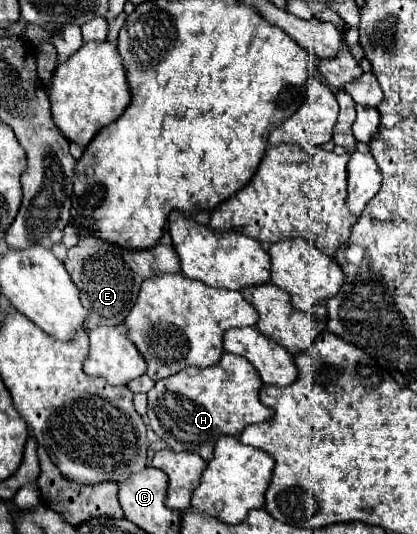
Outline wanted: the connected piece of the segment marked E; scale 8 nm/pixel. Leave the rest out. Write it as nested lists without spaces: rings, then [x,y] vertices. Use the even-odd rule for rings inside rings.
[[[81,231],[79,243],[69,249],[65,269],[81,293],[81,303],[89,311],[85,321],[87,329],[99,325],[119,325],[135,305],[143,279],[157,273],[177,273],[179,257],[171,245],[157,243],[153,249],[125,249],[107,243],[93,231]]]

